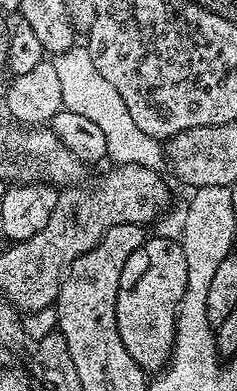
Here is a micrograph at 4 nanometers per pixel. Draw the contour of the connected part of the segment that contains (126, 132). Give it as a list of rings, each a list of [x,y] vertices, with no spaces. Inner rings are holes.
[[[74,46],[66,52],[60,53],[52,61],[55,70],[59,73],[59,82],[63,89],[62,109],[75,114],[83,114],[99,126],[103,138],[107,140],[107,157],[114,165],[134,164],[144,168],[160,169],[163,164],[162,141],[151,138],[151,134],[143,134],[131,114],[127,114],[127,106],[123,106],[123,98],[119,98],[115,86],[95,70],[95,62],[91,62],[88,47]]]

